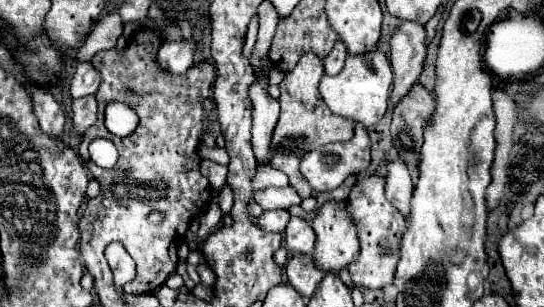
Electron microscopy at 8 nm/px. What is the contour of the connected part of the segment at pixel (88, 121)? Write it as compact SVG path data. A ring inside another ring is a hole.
M93 95L73 99L73 127L83 133L87 127L95 123L97 117L97 101Z

